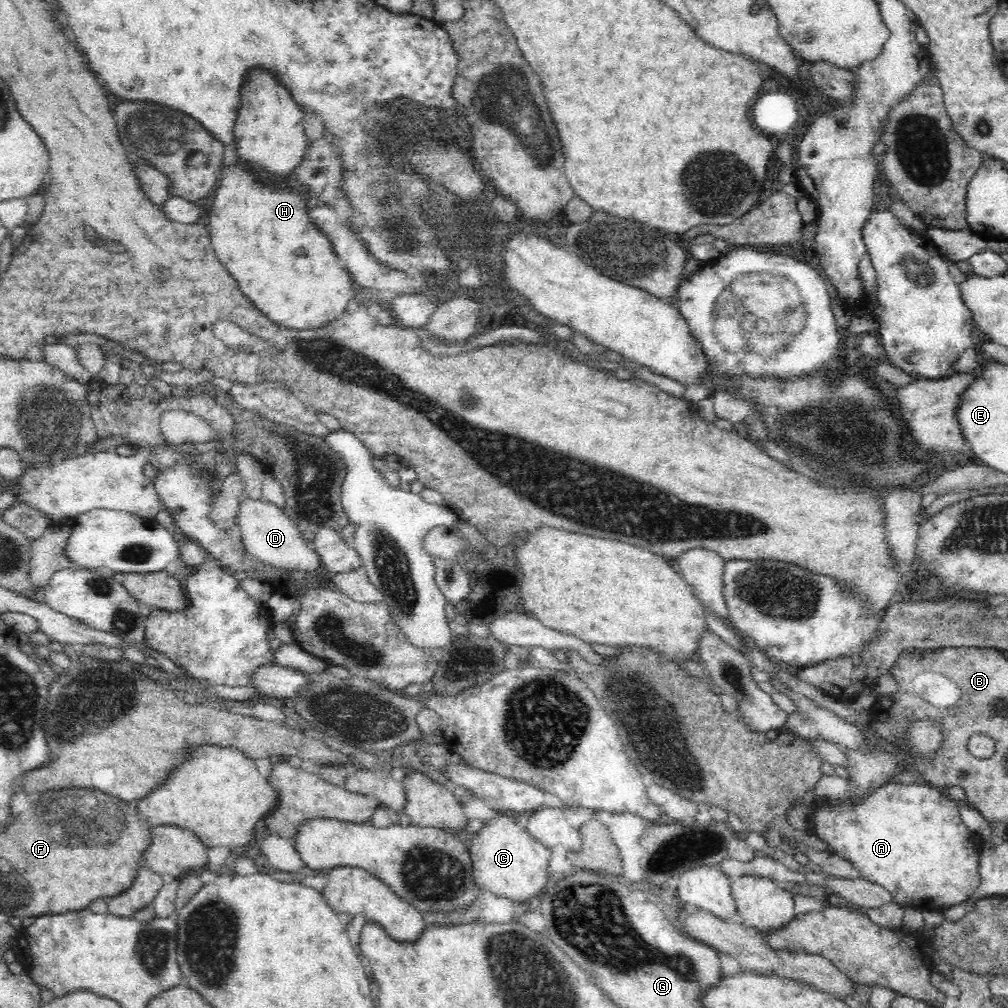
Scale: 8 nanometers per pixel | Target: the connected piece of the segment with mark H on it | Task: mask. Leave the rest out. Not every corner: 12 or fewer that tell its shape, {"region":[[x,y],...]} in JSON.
{"region":[[240,162],[208,214],[215,255],[266,318],[322,328],[350,274],[297,185]]}

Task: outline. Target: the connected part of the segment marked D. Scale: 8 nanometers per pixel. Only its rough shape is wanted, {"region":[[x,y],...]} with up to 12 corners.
{"region":[[245,498],[245,552],[280,570],[322,568],[277,504]]}

